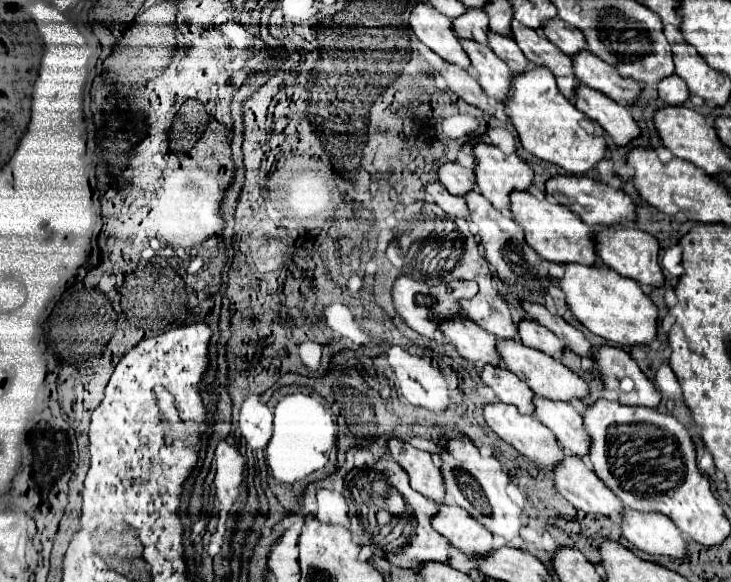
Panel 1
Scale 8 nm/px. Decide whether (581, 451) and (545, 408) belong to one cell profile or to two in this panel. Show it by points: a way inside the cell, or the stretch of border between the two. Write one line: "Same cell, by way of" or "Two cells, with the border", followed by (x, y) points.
Same cell, by way of (568, 428)

